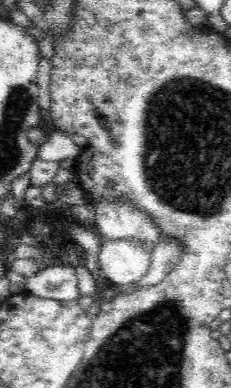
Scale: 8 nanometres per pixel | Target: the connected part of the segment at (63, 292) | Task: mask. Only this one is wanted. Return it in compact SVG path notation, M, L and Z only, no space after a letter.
M47 266L32 277L26 278L26 291L41 298L58 301L76 301L81 297L74 267Z

